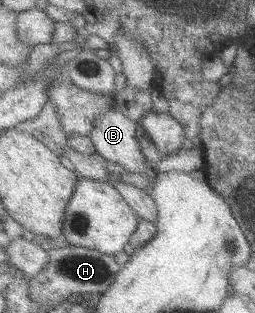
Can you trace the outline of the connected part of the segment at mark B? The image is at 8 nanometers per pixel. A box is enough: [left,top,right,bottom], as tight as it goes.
[86,108,152,177]

